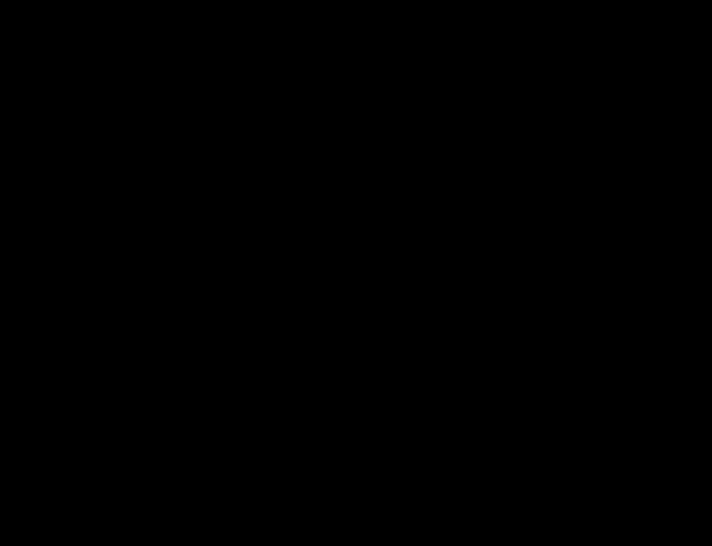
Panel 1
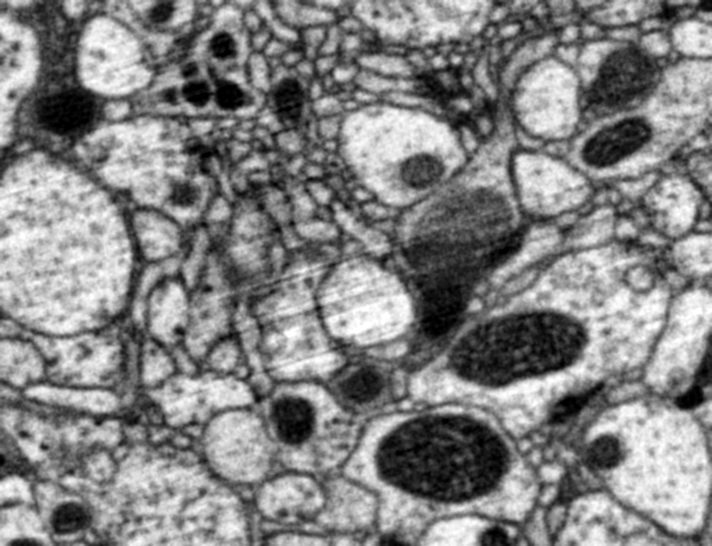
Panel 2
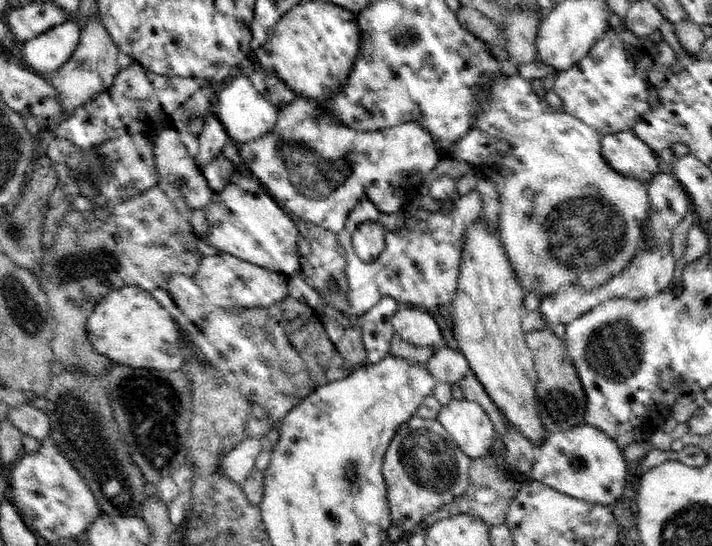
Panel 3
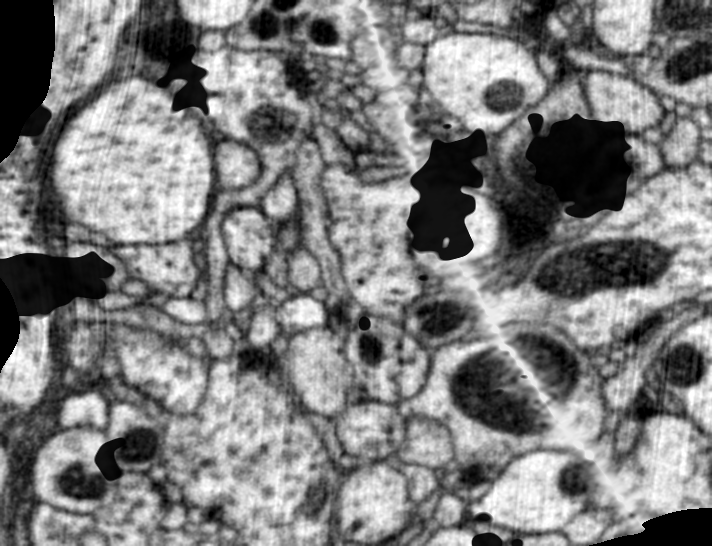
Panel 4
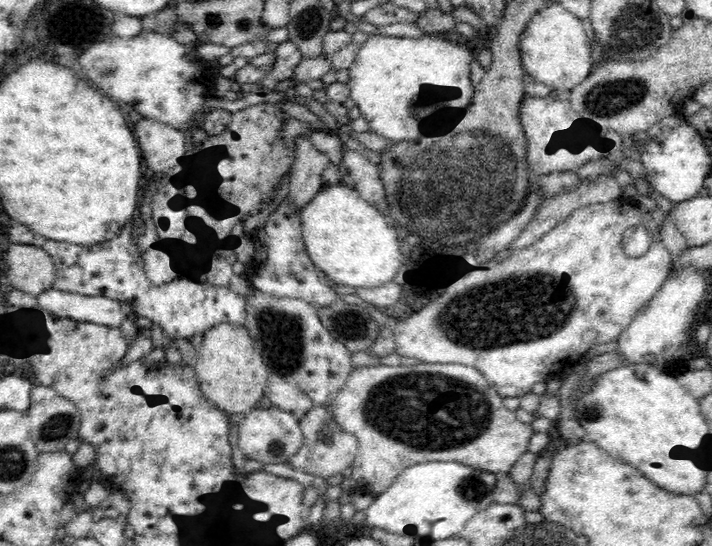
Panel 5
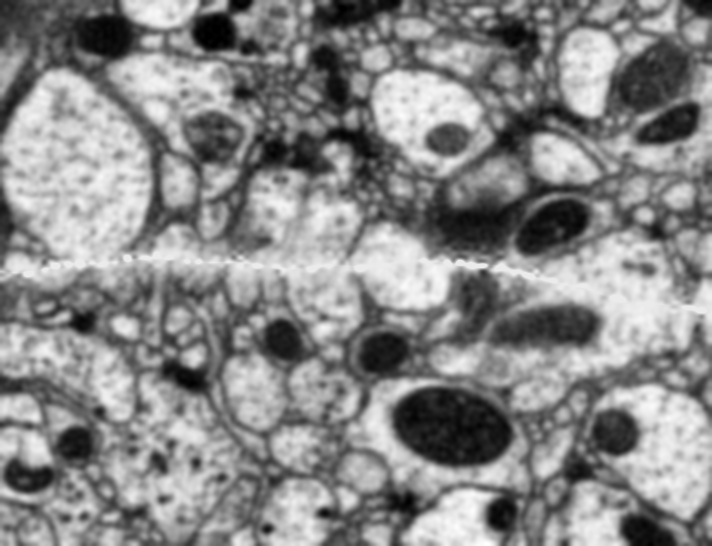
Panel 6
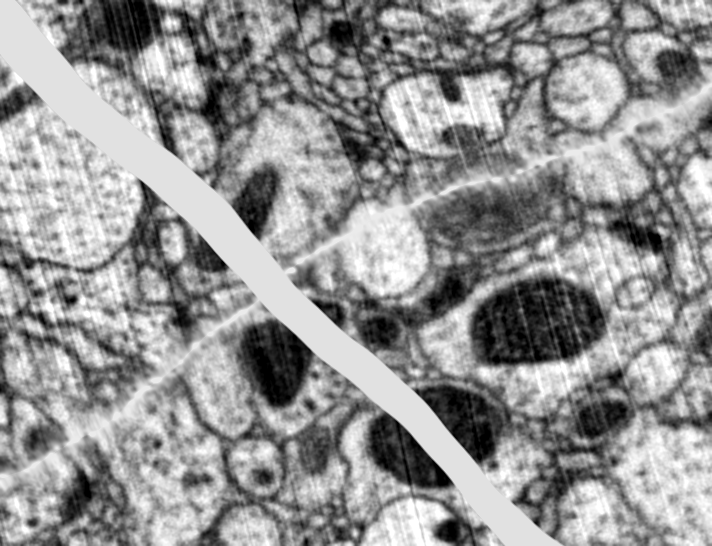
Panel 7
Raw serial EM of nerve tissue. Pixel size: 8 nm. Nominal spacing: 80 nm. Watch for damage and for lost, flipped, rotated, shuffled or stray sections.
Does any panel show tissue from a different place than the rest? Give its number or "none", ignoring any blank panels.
3

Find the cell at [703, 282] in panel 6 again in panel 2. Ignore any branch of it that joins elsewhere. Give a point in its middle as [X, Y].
[671, 373]

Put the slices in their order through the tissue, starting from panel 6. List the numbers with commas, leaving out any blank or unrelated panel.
6, 4, 2, 5, 7

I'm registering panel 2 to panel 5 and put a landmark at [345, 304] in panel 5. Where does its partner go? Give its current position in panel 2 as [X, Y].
[358, 366]

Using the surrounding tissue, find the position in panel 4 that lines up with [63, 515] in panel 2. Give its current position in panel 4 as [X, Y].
[136, 441]

